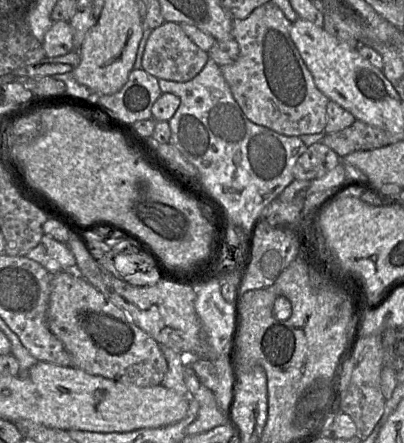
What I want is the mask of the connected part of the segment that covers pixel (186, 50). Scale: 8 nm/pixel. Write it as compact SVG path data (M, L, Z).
M164 22L149 34L141 60L141 69L158 80L187 82L200 73L208 60L208 53L194 44L179 24Z

